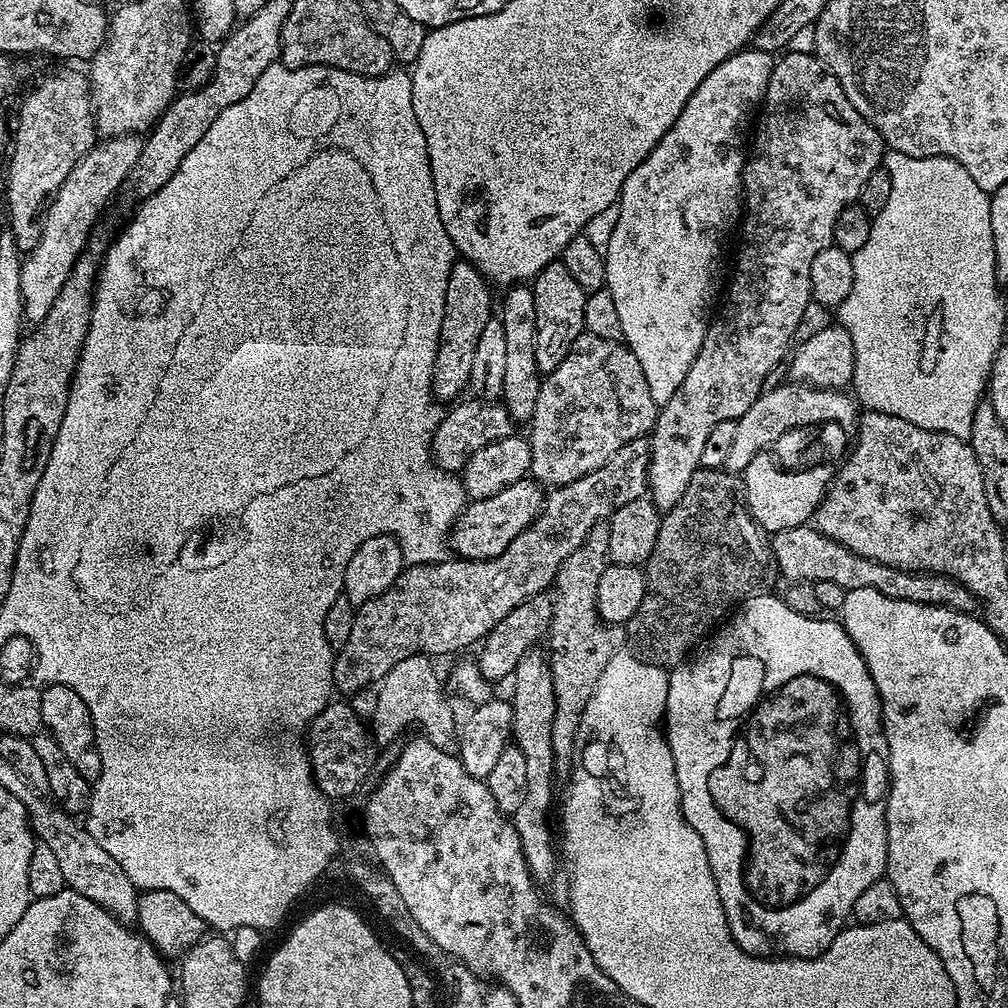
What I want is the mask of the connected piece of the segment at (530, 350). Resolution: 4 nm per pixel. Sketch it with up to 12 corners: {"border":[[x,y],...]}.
{"border":[[527,283],[509,287],[502,403],[527,425],[538,402],[538,318]]}

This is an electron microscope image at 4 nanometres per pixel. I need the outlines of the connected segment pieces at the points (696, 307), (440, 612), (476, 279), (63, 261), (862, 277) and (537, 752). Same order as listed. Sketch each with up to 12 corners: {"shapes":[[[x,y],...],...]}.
{"shapes":[[[727,56],[620,191],[604,252],[650,398],[700,352],[774,56]],[[652,441],[553,487],[500,556],[405,567],[359,605],[337,693],[479,645],[648,492]],[[463,258],[446,286],[432,375],[437,401],[469,387],[494,316],[489,281]],[[135,133],[76,164],[21,261],[23,319],[37,325],[106,202],[141,153]],[[885,151],[838,309],[865,409],[967,438],[1004,340],[989,193]],[[543,651],[511,677],[512,740],[526,798],[511,813],[533,881],[556,876],[548,811],[554,682]]]}

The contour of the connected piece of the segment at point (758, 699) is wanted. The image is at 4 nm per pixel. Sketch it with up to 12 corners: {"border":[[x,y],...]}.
{"border":[[754,596],[668,678],[732,941],[820,955],[888,866],[880,695]]}

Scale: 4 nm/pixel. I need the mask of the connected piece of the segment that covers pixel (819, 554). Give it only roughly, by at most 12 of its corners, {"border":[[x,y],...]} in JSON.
{"border":[[812,526],[771,537],[788,582],[838,582],[972,614],[949,576],[856,556]]}

